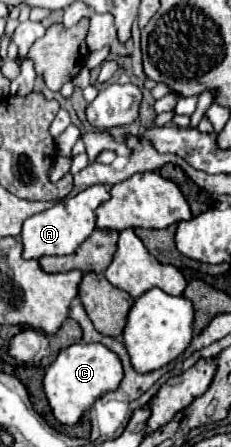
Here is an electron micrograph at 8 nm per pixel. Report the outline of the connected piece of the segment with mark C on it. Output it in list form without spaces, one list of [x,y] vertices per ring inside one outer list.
[[[74,343],[58,353],[54,363],[44,373],[44,393],[50,403],[54,417],[62,425],[74,425],[86,413],[86,409],[100,399],[104,393],[118,389],[122,381],[122,363],[116,353],[112,353],[102,343]]]

